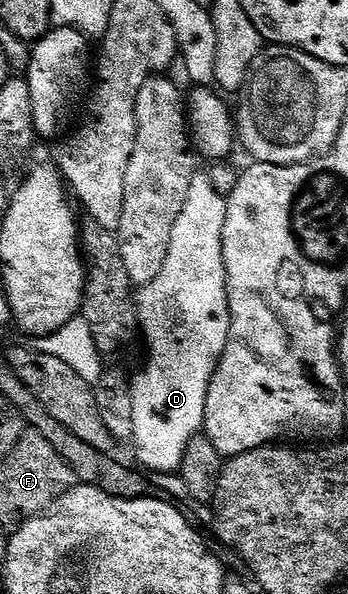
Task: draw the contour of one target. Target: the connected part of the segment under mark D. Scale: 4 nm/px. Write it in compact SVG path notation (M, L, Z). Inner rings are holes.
M204 173L194 174L187 201L183 201L183 209L171 229L167 259L157 276L135 295L139 331L143 339L145 335L149 360L145 371L131 379L131 446L137 454L136 462L146 472L176 472L190 440L205 425L209 382L217 371L231 329L223 265L226 217L226 196L211 189L211 181Z

